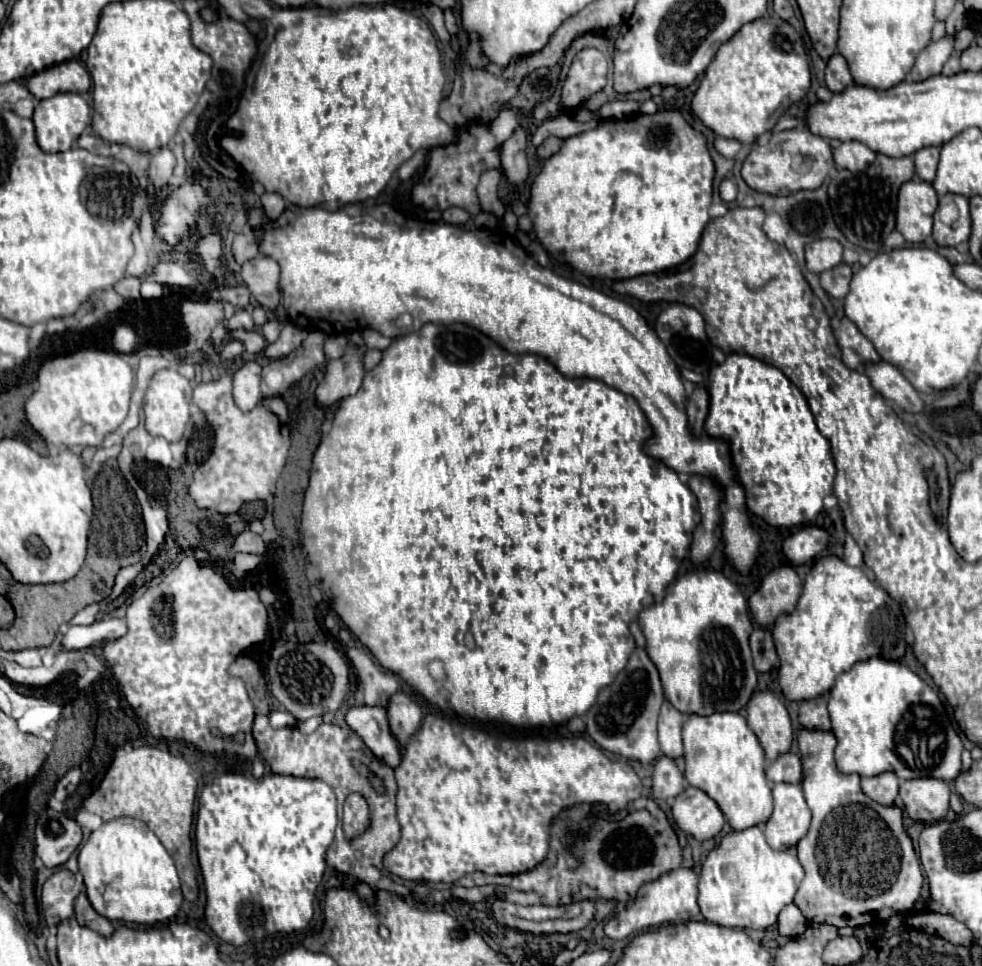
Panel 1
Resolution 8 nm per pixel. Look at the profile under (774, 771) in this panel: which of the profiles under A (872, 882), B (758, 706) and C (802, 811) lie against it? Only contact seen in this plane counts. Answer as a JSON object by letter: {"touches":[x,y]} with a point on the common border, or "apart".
{"A":{"touches":[801,766]},"B":{"touches":[778,756]},"C":{"touches":[786,783]}}

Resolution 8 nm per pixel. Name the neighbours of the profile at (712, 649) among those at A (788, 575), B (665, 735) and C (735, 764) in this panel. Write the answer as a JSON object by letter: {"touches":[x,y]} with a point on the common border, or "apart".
{"A":{"touches":[749,612]},"B":{"touches":[676,708]},"C":{"touches":[714,713]}}

